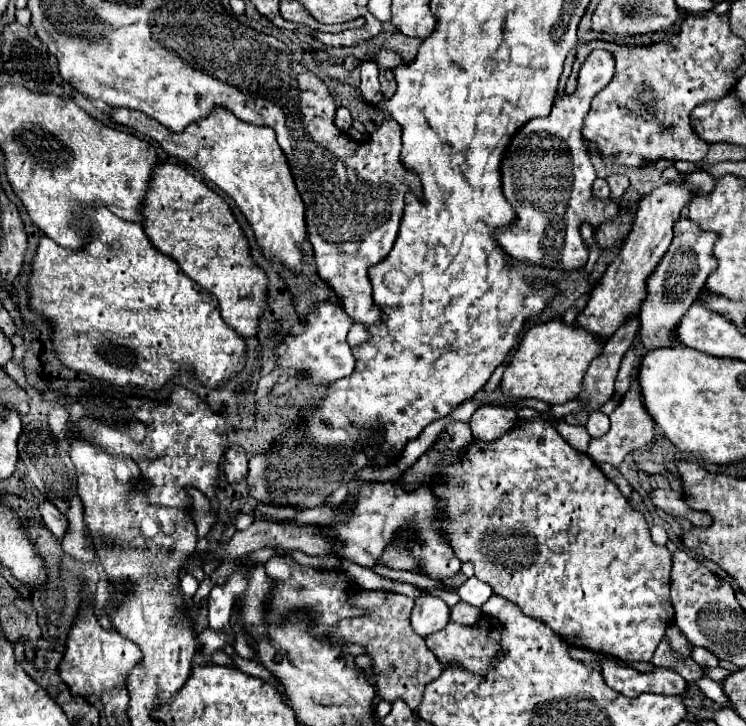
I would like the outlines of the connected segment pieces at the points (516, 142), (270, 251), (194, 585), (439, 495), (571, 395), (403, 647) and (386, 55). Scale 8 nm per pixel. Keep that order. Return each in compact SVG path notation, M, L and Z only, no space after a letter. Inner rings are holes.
M592 50L579 70L576 94L556 98L548 118L530 120L512 138L502 160L502 188L514 206L516 222L504 230L496 230L496 240L514 260L556 270L578 270L588 262L588 246L580 236L580 226L588 222L596 230L618 216L616 203L592 196L596 176L580 132L590 100L608 84L612 72L612 54ZM518 240L522 240L522 246L518 246Z
M112 108L108 112L108 116L116 124L134 128L136 132L148 136L150 140L156 140L168 154L180 156L186 164L200 170L208 180L212 180L220 190L224 190L240 206L242 214L250 222L254 234L256 234L256 240L262 246L266 256L278 256L290 270L298 272L302 268L302 248L300 246L306 240L306 222L304 222L304 210L306 208L304 208L302 198L296 190L288 160L286 160L284 152L280 150L280 146L276 142L276 134L274 134L272 128L242 122L226 108L216 108L210 116L192 122L182 132L172 132L166 126L162 126L160 122L156 122L156 120L136 112L136 110L128 110L128 108Z
M186 572L186 574L182 576L182 580L180 580L180 588L182 588L186 600L190 600L190 598L194 596L194 592L198 590L198 580L196 580L192 574Z
M540 418L524 420L516 426L512 426L504 436L492 440L492 442L482 442L482 440L472 440L468 444L468 450L454 460L452 464L440 462L438 468L432 474L432 492L436 498L438 512L442 516L442 534L448 546L454 550L456 558L460 562L470 562L474 566L476 578L482 582L488 582L496 594L502 598L518 604L518 608L536 620L542 620L546 626L550 626L560 638L564 638L566 644L576 646L576 648L588 648L594 652L602 652L614 658L622 660L638 660L638 662L650 662L656 646L664 638L666 628L674 622L674 608L670 602L670 570L672 570L672 554L668 552L666 546L656 546L650 538L648 524L644 516L634 510L628 500L620 494L618 486L608 480L602 470L590 460L588 454L574 450L554 426Z
M562 320L536 324L524 334L516 354L506 366L500 390L516 400L536 398L550 406L566 404L576 398L576 392L580 392L580 380L602 348L604 344L598 342L594 334L578 326L566 326Z
M354 588L350 592L350 600L354 606L366 608L370 612L368 616L362 616L362 618L342 620L338 624L338 630L332 634L332 638L340 642L366 646L368 654L374 658L372 672L376 678L378 696L388 702L402 698L412 710L416 710L416 706L422 700L424 688L442 674L442 664L428 650L428 646L424 644L424 638L418 636L410 626L410 612L414 608L414 600L396 592L362 590L362 588Z
M380 50L374 60L376 60L379 68L384 70L394 70L396 66L402 64L402 56L398 52L394 52L394 50Z

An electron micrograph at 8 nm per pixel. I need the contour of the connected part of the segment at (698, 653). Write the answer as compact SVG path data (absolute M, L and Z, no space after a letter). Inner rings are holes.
M694 648L692 660L696 664L700 664L700 666L718 666L720 664L720 660L710 650L706 650L706 648Z

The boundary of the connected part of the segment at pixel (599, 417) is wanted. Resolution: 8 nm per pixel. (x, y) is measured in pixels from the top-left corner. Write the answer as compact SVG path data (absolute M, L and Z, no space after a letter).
M594 412L594 414L588 418L586 430L588 430L590 438L600 438L600 436L604 436L604 434L610 430L610 420L608 420L608 416L602 414L602 412Z

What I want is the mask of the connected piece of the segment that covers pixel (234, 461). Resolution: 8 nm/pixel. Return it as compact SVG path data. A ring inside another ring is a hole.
M230 446L224 454L224 462L222 462L224 474L228 478L228 482L242 482L246 480L246 472L248 472L248 454L244 452L244 448L240 446Z

